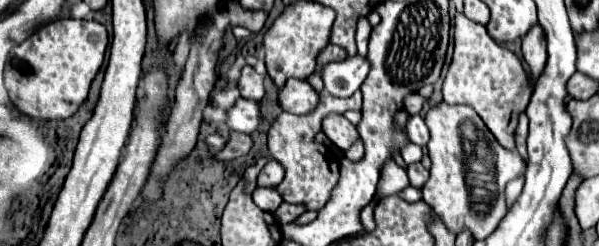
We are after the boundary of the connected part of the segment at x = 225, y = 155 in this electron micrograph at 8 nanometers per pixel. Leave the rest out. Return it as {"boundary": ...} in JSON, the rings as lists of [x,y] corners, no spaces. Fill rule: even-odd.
{"boundary":[[[233,131],[229,143],[225,145],[225,149],[219,151],[215,157],[217,157],[217,159],[235,159],[235,157],[247,155],[247,153],[251,151],[251,147],[253,147],[253,139],[251,139],[249,135]]]}

